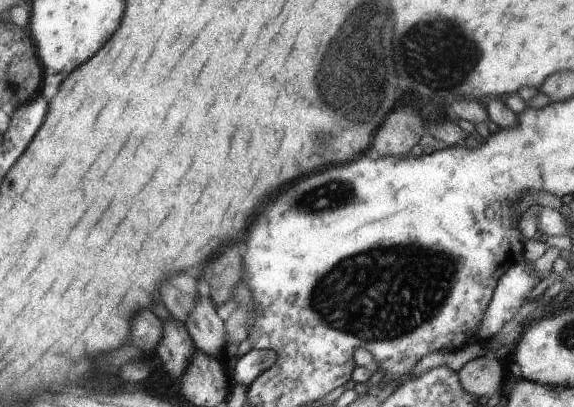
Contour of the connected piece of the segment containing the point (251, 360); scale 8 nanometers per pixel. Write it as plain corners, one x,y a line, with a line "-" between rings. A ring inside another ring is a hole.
251,349
246,355
242,355
234,365
231,385
244,385
250,387
252,383
265,371
270,369
277,361
277,352
272,349
258,351

